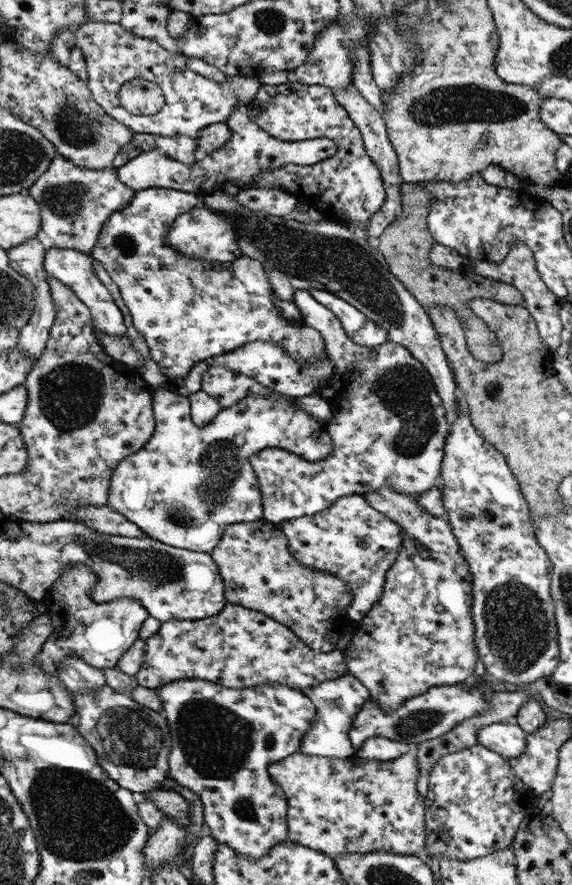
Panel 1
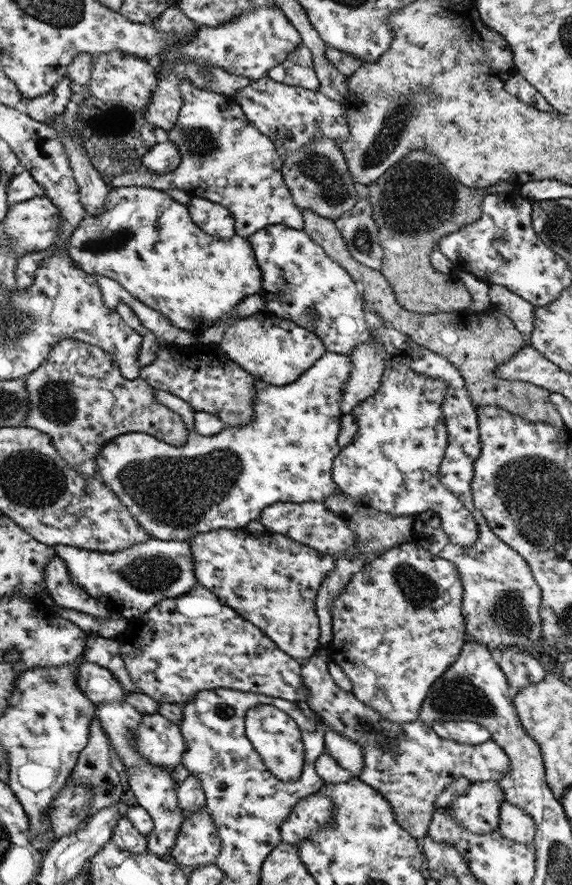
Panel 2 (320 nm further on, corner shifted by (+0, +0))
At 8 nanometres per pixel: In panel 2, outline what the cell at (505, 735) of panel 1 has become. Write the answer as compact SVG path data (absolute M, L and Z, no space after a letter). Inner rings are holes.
M446 721L432 723L431 727L438 736L460 744L482 744L491 740L491 732L484 725L474 721Z

